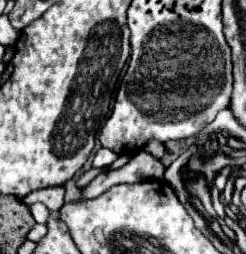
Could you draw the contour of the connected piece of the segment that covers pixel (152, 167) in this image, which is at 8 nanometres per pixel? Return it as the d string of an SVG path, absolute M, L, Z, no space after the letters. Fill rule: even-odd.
M142 149L124 167L110 169L106 173L100 173L94 181L90 181L82 189L80 201L94 199L94 197L102 195L112 185L118 185L118 183L138 183L138 181L146 181L146 179L162 179L164 177L164 171L166 169L164 169L162 161L154 159L150 153L146 153Z

